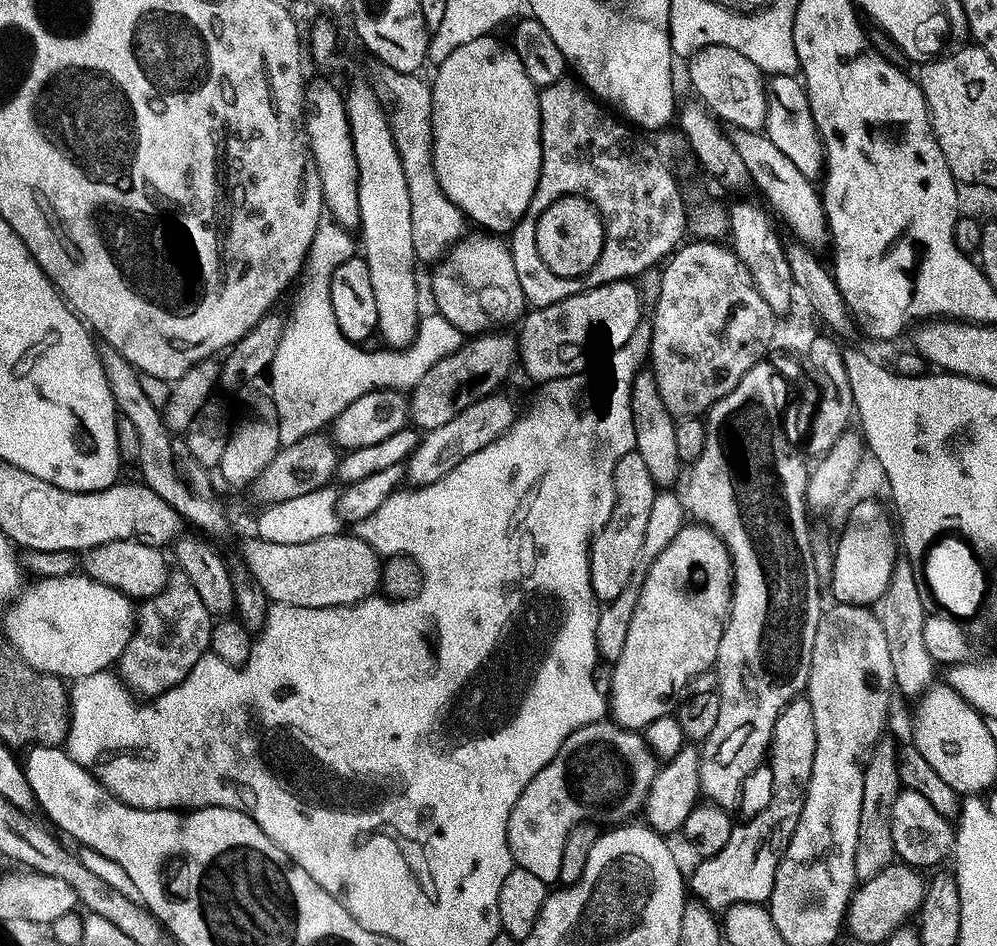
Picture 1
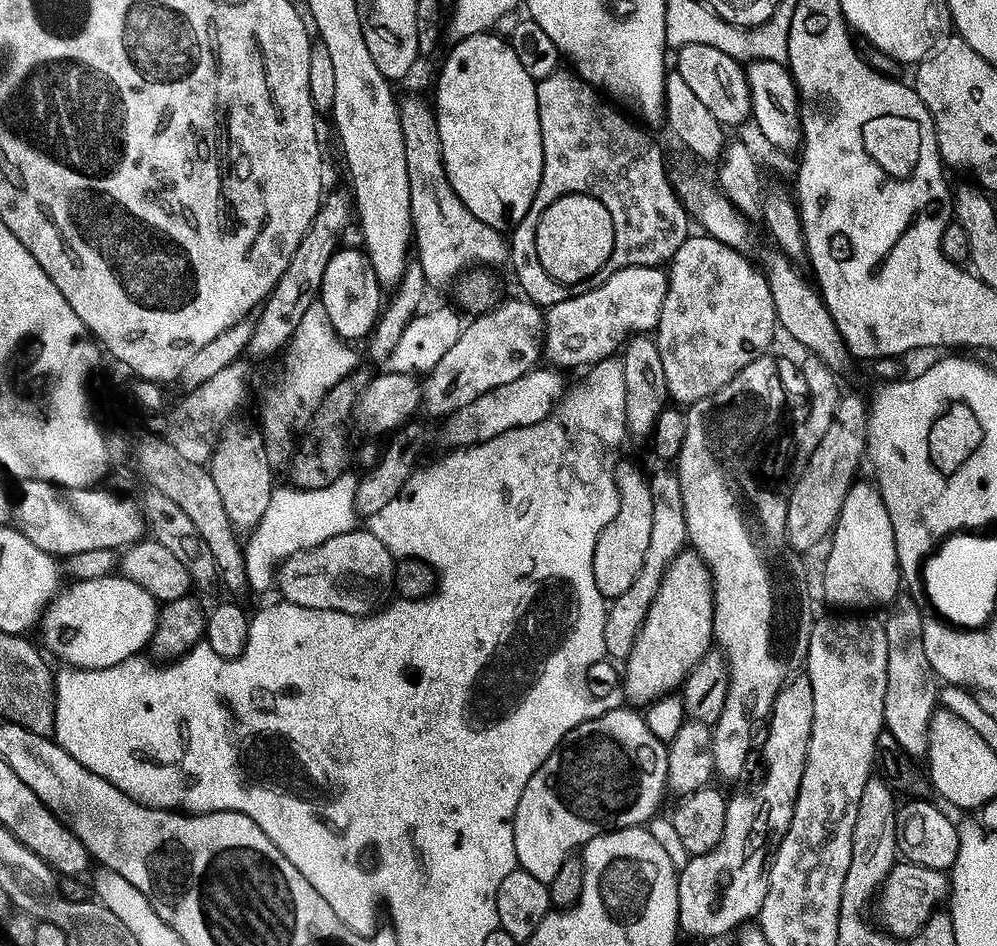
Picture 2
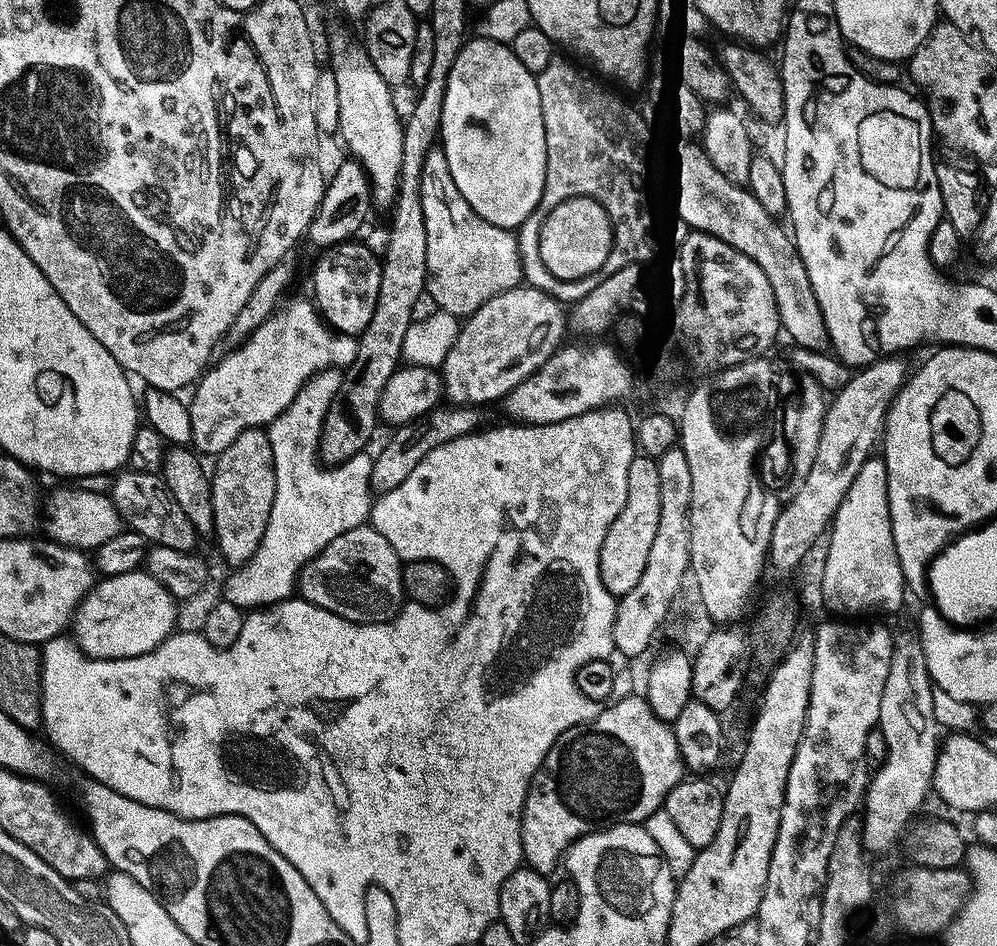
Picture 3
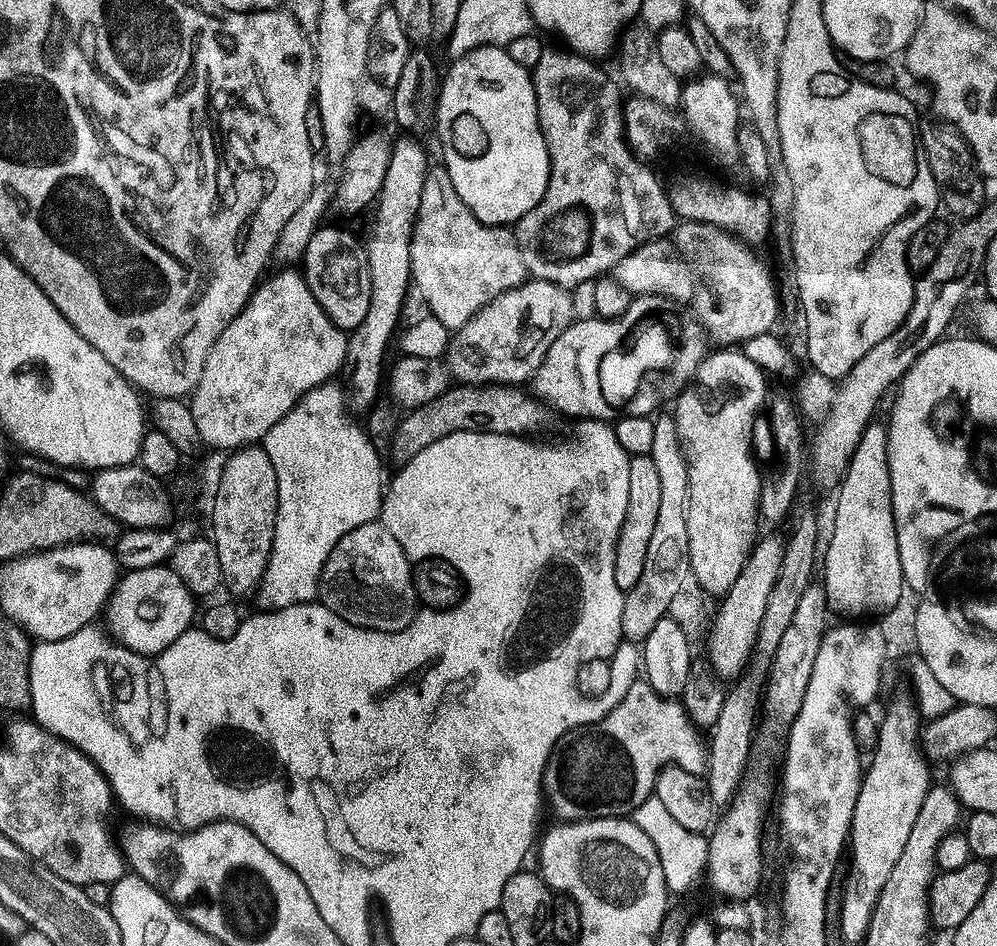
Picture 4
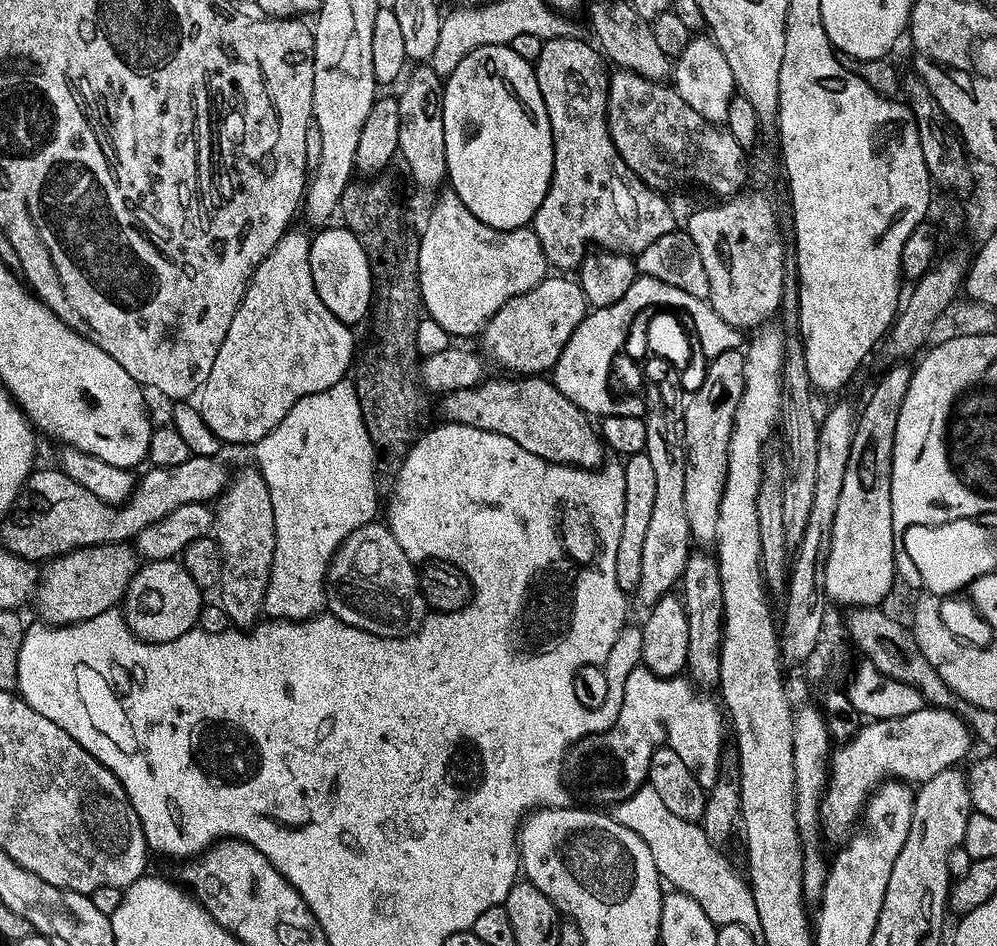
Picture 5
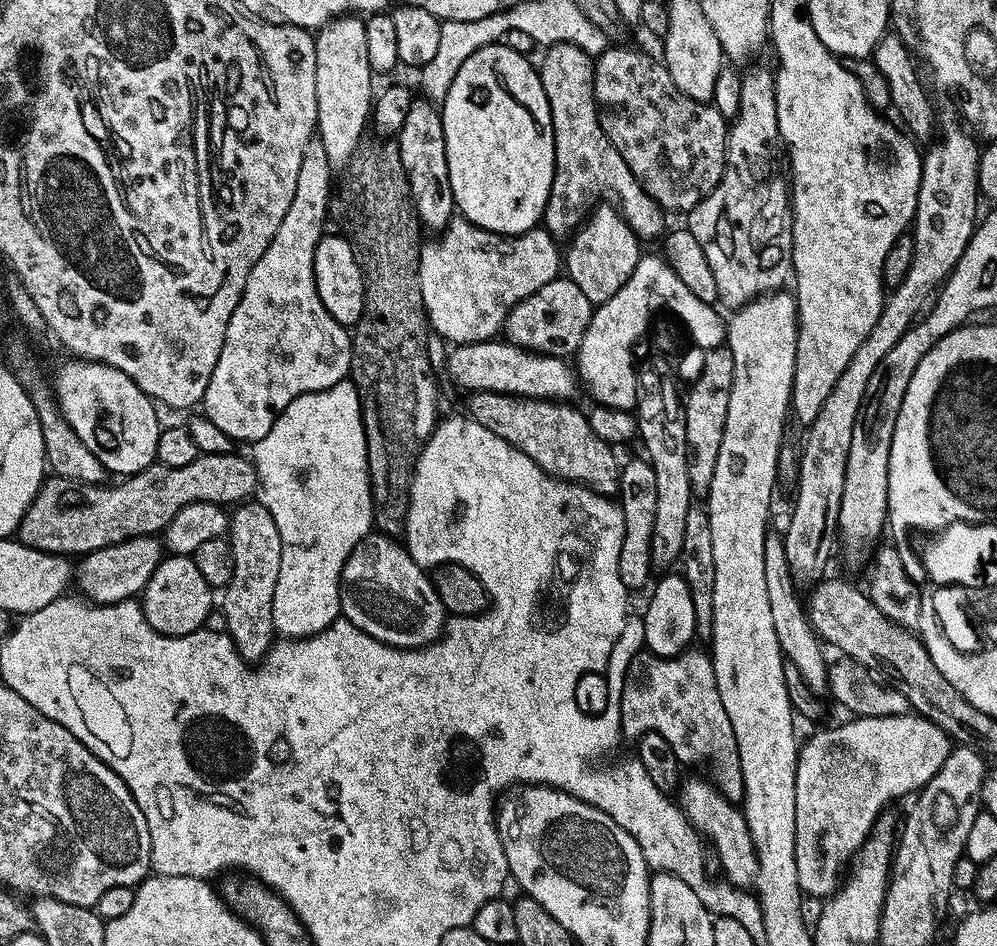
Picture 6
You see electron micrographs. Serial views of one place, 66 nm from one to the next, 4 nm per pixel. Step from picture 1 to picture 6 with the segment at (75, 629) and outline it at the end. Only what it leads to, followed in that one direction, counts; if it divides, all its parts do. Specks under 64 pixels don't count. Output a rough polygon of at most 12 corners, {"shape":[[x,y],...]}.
{"shape":[[165,555],[142,593],[164,636],[201,631],[214,589],[192,556]]}

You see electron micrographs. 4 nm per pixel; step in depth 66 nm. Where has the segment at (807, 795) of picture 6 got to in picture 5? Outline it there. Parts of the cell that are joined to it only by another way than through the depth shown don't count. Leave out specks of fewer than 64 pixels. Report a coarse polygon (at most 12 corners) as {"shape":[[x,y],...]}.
{"shape":[[953,709],[872,720],[830,756],[820,819],[843,841],[890,779],[959,765]]}

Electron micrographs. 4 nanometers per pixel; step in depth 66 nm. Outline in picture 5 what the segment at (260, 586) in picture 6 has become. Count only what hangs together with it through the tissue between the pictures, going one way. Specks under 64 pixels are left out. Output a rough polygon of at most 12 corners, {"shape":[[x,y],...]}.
{"shape":[[259,468],[214,504],[218,603],[237,629],[264,612],[276,549]]}

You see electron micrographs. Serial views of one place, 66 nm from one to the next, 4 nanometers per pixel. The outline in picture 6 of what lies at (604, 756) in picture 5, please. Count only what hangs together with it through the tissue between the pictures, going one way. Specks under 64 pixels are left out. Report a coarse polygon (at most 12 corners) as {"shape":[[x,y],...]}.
{"shape":[[641,651],[620,724],[681,765],[713,760],[743,801],[738,742],[712,657]]}

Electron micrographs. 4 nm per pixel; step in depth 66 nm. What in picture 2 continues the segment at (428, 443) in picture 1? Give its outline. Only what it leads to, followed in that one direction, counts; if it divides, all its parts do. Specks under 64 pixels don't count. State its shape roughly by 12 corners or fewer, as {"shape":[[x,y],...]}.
{"shape":[[563,371],[531,372],[474,398],[447,421],[449,449],[542,422]]}

